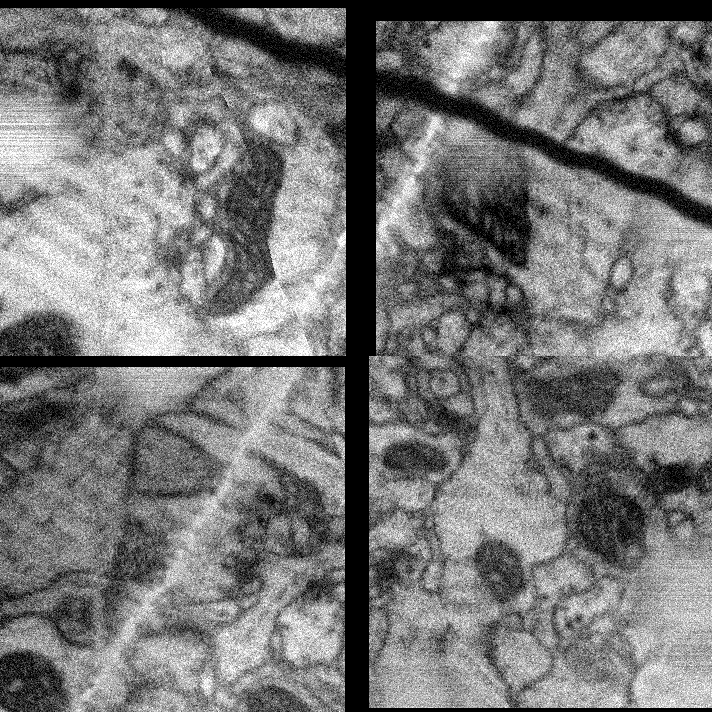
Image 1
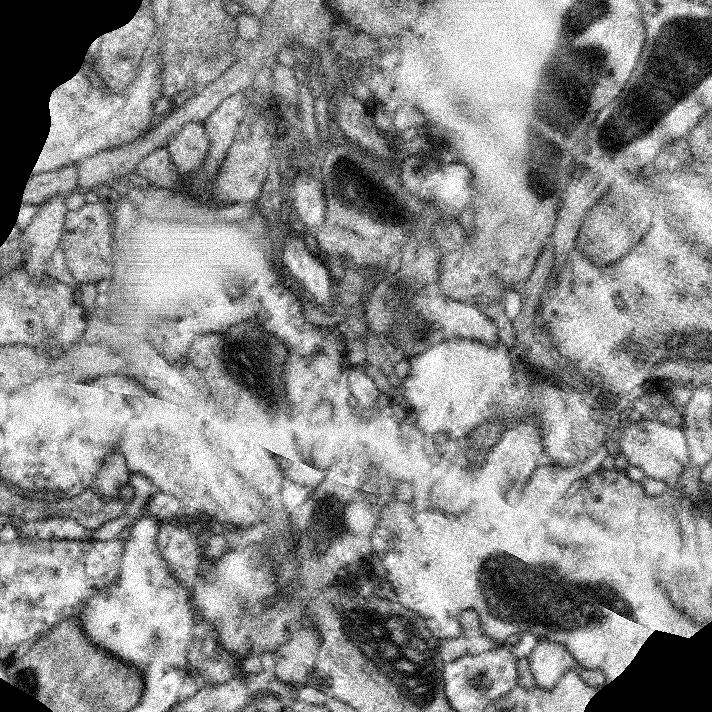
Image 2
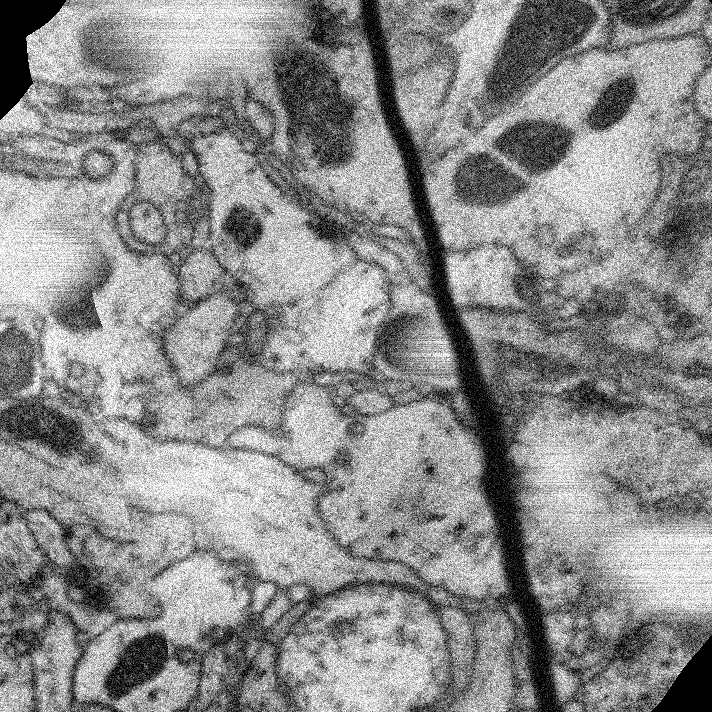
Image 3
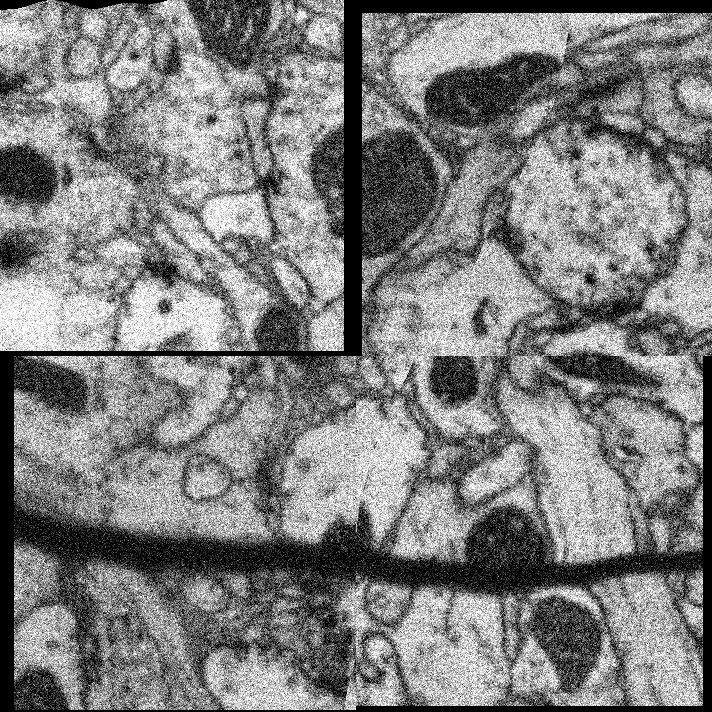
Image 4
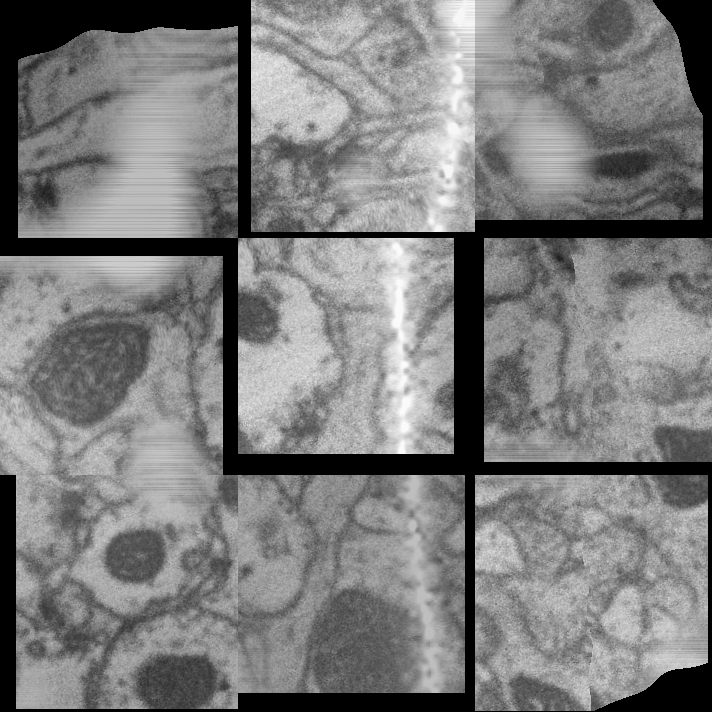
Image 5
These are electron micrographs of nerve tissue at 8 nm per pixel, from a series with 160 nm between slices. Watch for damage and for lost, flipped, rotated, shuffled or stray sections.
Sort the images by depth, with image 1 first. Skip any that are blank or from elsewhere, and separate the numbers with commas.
1, 2, 3, 4, 5

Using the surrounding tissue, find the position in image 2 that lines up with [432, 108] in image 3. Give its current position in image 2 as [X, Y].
[624, 187]

